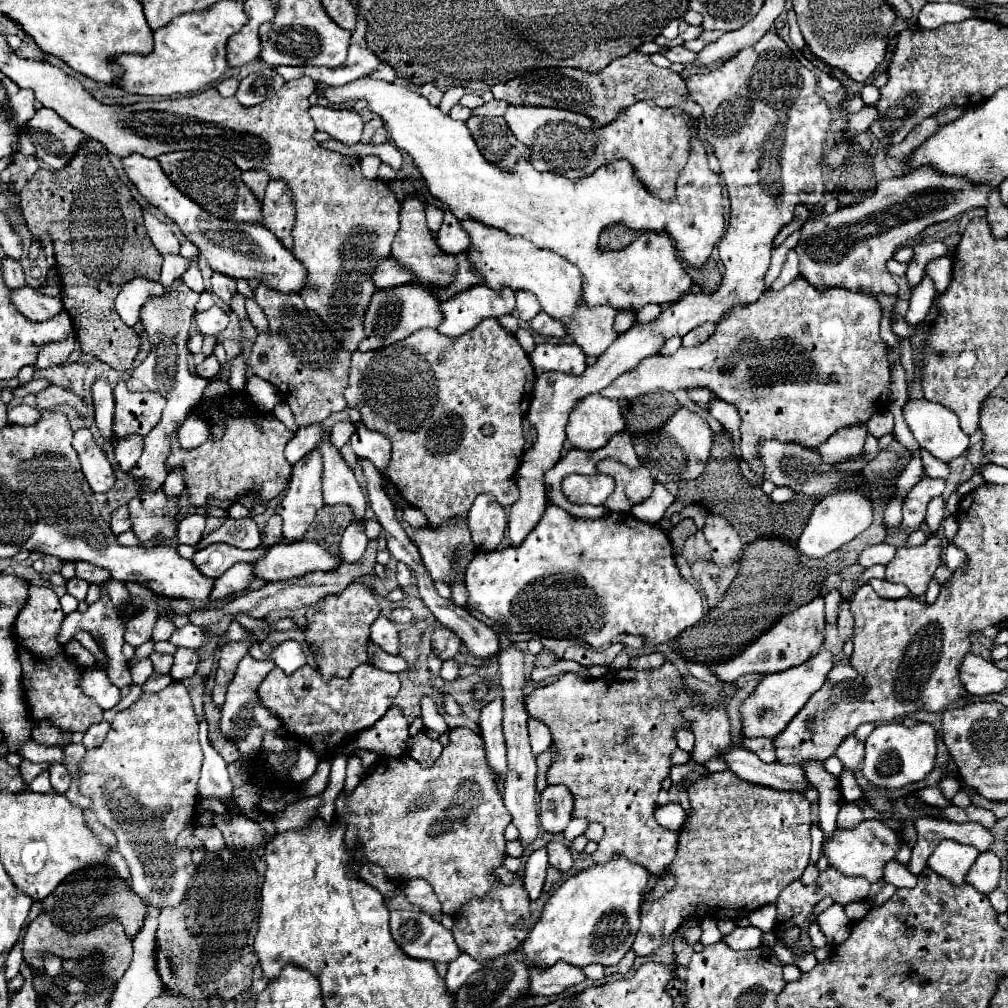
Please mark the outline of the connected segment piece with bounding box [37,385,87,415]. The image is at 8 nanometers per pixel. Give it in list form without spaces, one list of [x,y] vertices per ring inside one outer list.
[[[49,387],[41,393],[37,393],[37,407],[39,409],[53,409],[55,405],[61,405],[61,403],[67,403],[71,405],[75,411],[79,411],[79,415],[85,415],[87,411],[87,405],[83,403],[83,399],[79,395],[75,395],[71,389],[65,389],[65,387]]]

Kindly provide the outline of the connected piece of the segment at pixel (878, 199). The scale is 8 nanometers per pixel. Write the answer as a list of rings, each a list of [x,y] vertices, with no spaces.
[[[921,165],[901,177],[887,179],[877,183],[877,189],[871,197],[851,205],[837,209],[833,215],[815,215],[809,211],[809,219],[801,225],[801,239],[795,247],[799,255],[799,269],[801,275],[815,285],[817,289],[827,287],[847,287],[849,291],[867,291],[871,297],[887,295],[897,299],[897,283],[893,281],[891,273],[885,269],[885,261],[893,257],[893,251],[899,249],[905,241],[919,235],[925,227],[933,223],[941,223],[961,215],[967,209],[987,207],[991,195],[991,187],[983,183],[975,183],[963,175],[945,175],[937,171],[933,165]]]

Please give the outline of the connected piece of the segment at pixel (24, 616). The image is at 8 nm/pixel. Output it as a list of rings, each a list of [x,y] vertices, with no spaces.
[[[31,585],[25,607],[19,611],[13,625],[13,637],[21,645],[19,661],[23,667],[25,699],[29,705],[31,719],[35,723],[51,721],[61,731],[83,733],[89,725],[103,721],[103,709],[95,703],[95,699],[85,695],[81,689],[81,677],[85,673],[85,667],[79,665],[75,659],[71,659],[65,653],[65,647],[57,641],[61,623],[63,611],[55,591],[51,587]]]

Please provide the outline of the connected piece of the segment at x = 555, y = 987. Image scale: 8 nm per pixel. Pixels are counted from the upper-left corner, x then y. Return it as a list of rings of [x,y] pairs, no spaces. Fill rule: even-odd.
[[[557,961],[547,969],[529,969],[529,993],[531,995],[559,995],[565,989],[581,983],[585,979],[579,967],[573,967],[565,961]]]

